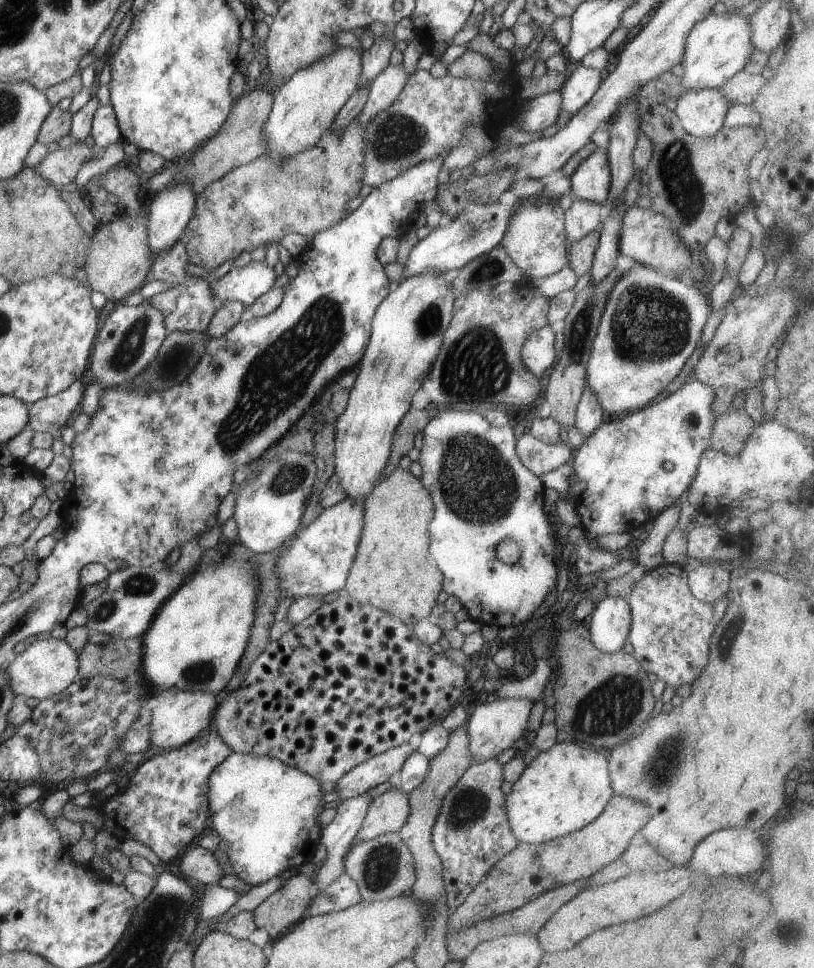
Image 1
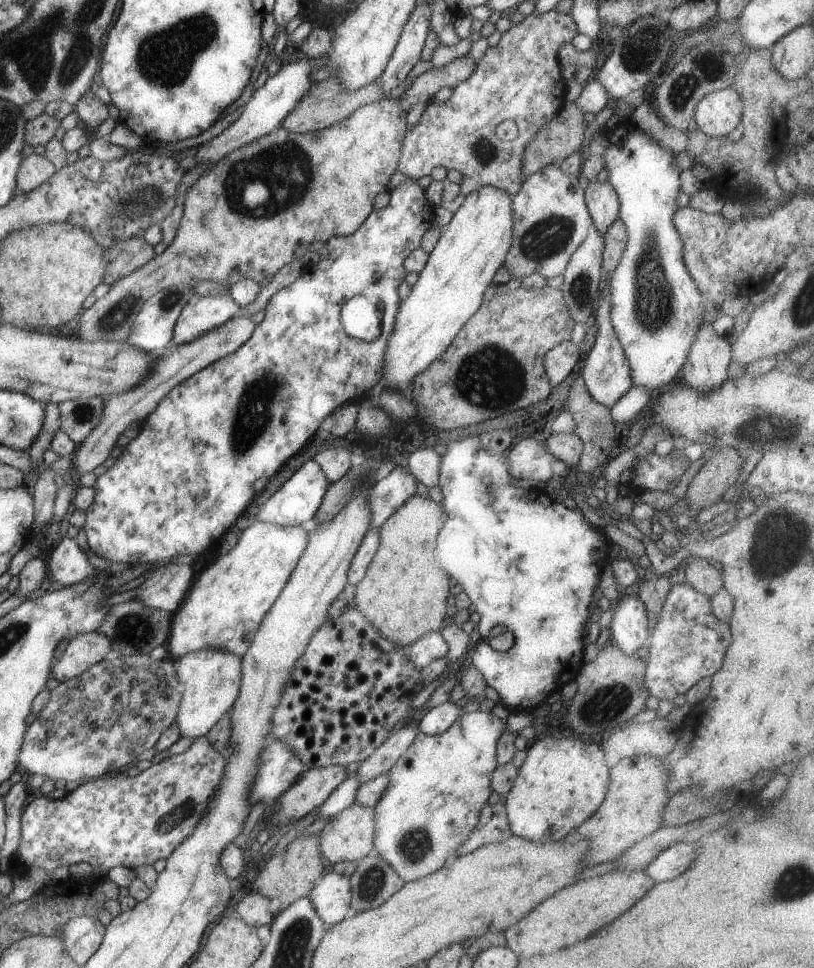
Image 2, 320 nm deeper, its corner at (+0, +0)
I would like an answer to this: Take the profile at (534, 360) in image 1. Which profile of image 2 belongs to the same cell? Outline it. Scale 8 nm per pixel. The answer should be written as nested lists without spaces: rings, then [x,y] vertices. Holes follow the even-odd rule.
[[[568,341],[551,348],[546,353],[543,363],[550,385],[555,387],[566,380],[566,377],[574,370],[574,366],[580,358],[579,349],[578,345]]]

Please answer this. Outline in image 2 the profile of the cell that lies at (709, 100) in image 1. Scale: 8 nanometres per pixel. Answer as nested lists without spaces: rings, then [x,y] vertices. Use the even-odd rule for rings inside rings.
[[[734,87],[706,95],[696,105],[698,129],[711,137],[731,137],[741,127],[743,102]]]

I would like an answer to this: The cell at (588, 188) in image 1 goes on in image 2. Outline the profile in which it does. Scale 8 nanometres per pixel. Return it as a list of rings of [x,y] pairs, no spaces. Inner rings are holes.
[[[590,181],[585,189],[585,199],[590,216],[593,220],[593,230],[604,235],[619,219],[619,196],[609,183]]]

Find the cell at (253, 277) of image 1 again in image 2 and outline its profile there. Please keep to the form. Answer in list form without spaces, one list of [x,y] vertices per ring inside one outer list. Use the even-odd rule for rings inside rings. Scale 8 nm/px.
[[[216,292],[214,294],[210,297],[201,297],[198,293],[191,296],[175,324],[170,347],[192,342],[242,312],[242,308],[230,294],[224,296],[219,296]]]

